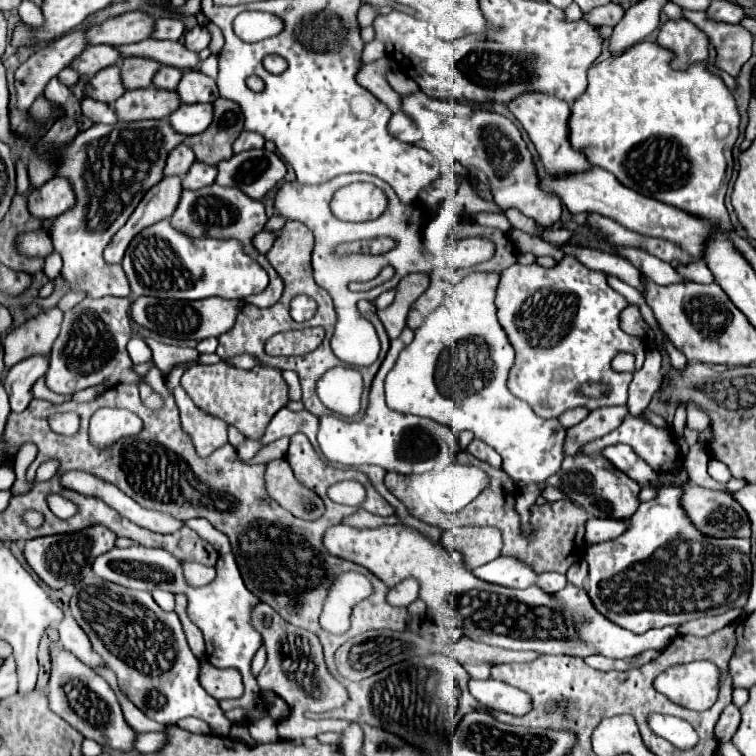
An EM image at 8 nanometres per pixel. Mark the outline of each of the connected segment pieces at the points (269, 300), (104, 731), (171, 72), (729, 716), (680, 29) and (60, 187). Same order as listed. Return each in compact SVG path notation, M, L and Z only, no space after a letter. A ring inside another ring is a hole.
M211 184L211 186L201 188L201 190L183 190L181 202L171 216L171 222L175 228L181 228L185 234L195 236L195 238L197 236L215 236L215 238L237 238L237 240L241 240L247 254L253 260L257 260L269 274L269 286L261 294L251 296L247 302L251 302L259 308L269 308L269 306L277 304L277 300L281 298L281 292L283 292L283 282L279 280L279 274L273 270L273 266L269 264L265 254L261 254L253 246L255 234L259 234L267 224L267 214L265 214L263 202L245 196L245 192L241 192L237 188L225 188L219 184Z
M59 644L53 646L51 656L53 656L53 672L49 678L49 692L47 692L49 708L57 716L61 716L67 724L71 724L77 732L81 732L85 738L91 738L109 750L133 752L137 732L123 718L121 704L113 688L101 676L97 676L87 664L81 664L81 660L77 660L63 646Z
M161 66L161 70L157 72L157 76L153 78L153 84L157 88L165 88L165 90L177 90L177 84L181 82L181 70L173 68L173 66Z
M729 704L723 710L723 714L719 716L717 726L715 726L715 736L717 736L719 744L731 741L737 726L739 726L739 708Z
M667 20L659 28L657 44L675 52L679 58L673 62L673 68L685 68L697 60L709 56L709 38L689 20Z
M63 176L51 178L29 196L29 212L39 220L57 218L73 208L73 204L77 204L73 184Z

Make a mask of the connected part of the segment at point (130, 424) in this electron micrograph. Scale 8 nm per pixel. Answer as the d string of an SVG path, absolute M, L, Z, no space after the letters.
M101 408L91 417L89 438L97 446L109 446L124 436L137 435L143 427L134 413L118 408Z

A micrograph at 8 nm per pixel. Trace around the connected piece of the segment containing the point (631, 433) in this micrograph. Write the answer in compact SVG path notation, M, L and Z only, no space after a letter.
M627 416L619 430L593 440L581 448L585 454L601 454L607 446L629 444L649 466L657 472L671 472L681 468L681 458L671 442L671 432L667 428L657 428L637 416Z

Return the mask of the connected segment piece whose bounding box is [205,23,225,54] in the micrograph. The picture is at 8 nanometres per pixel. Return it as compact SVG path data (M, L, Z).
M208 23L205 26L208 28L209 32L211 32L211 35L212 35L212 39L209 44L209 49L212 54L219 54L220 51L222 50L222 48L224 46L224 42L225 42L222 32L213 23Z

